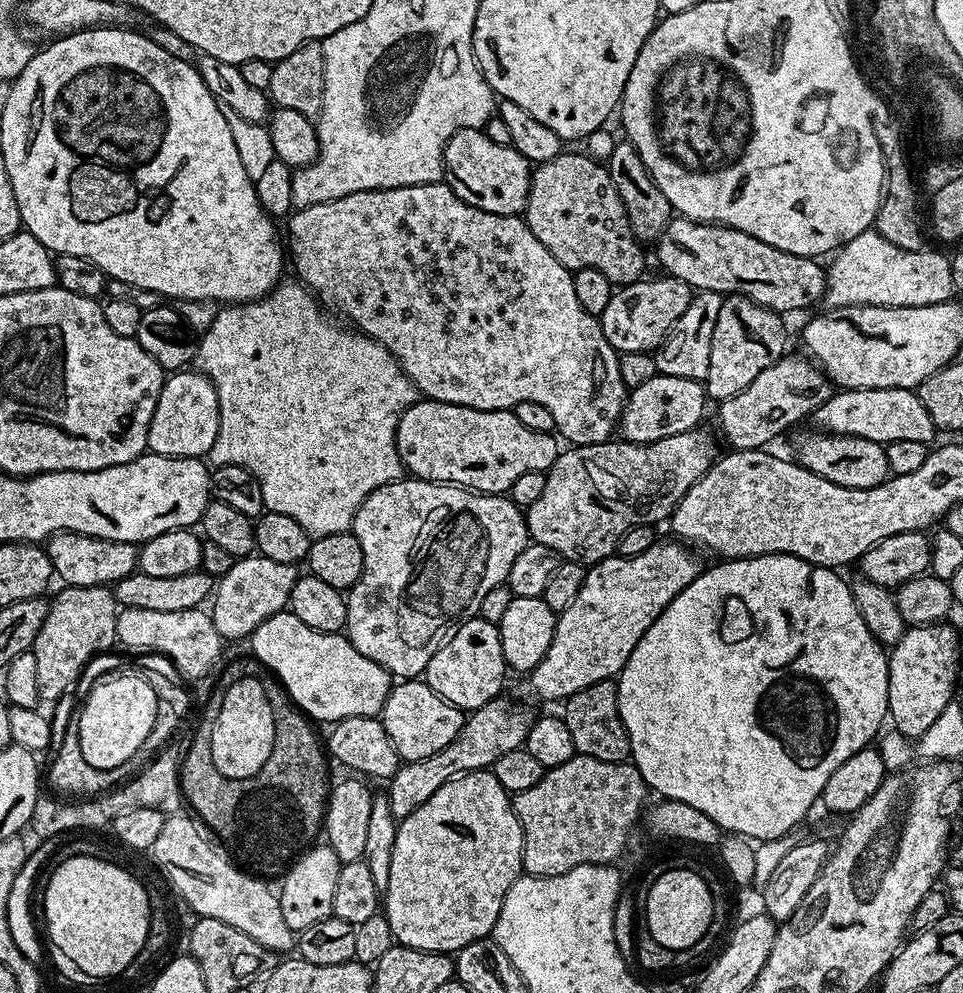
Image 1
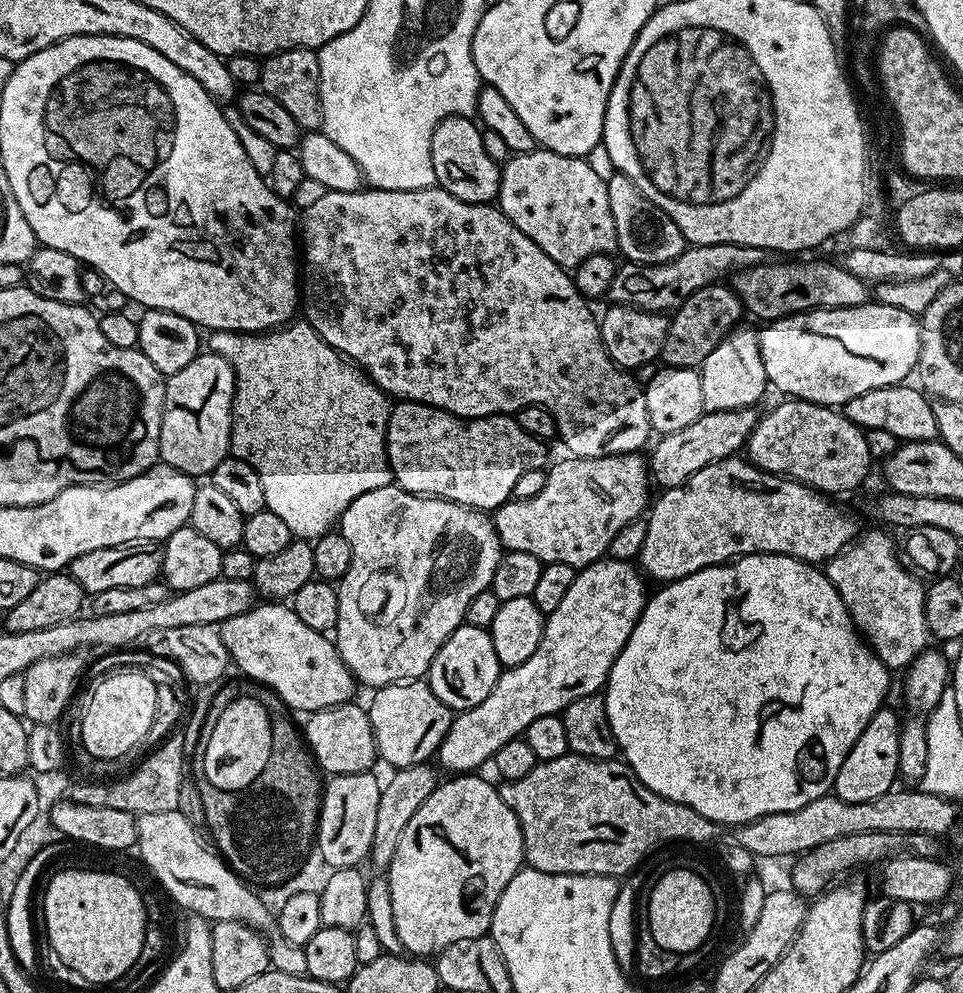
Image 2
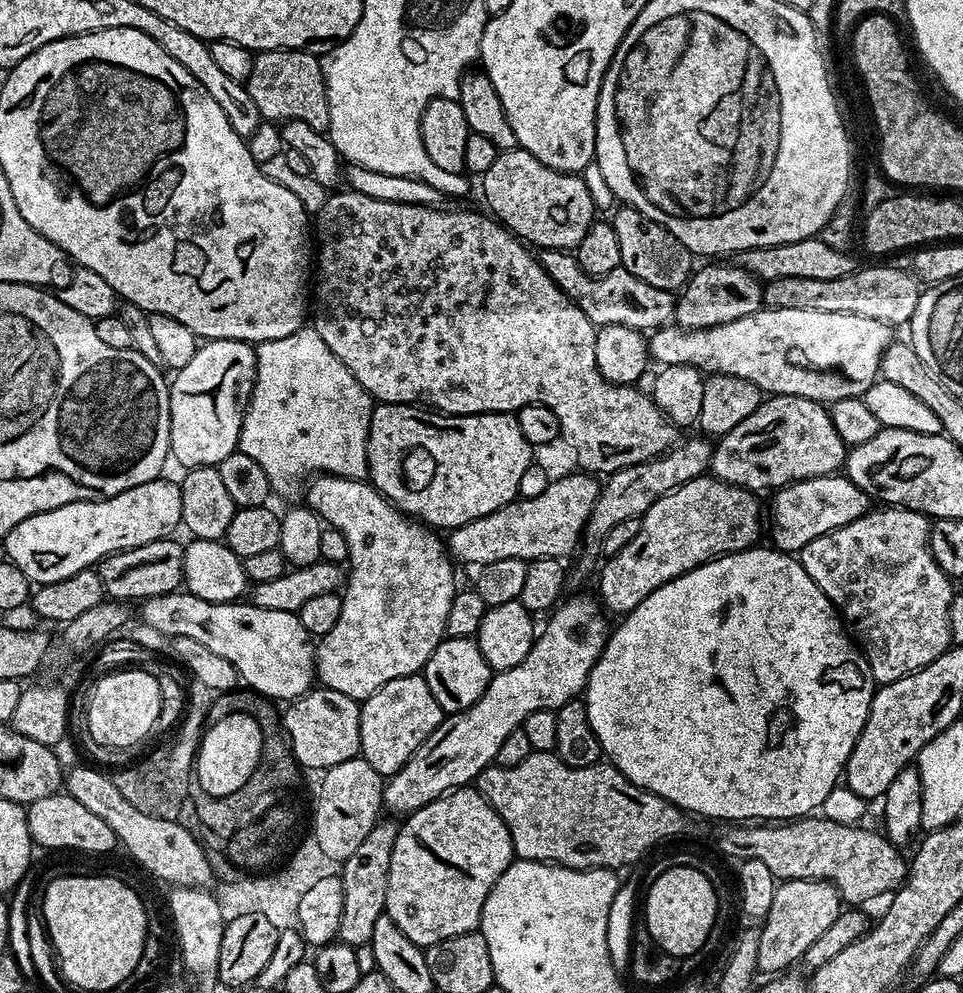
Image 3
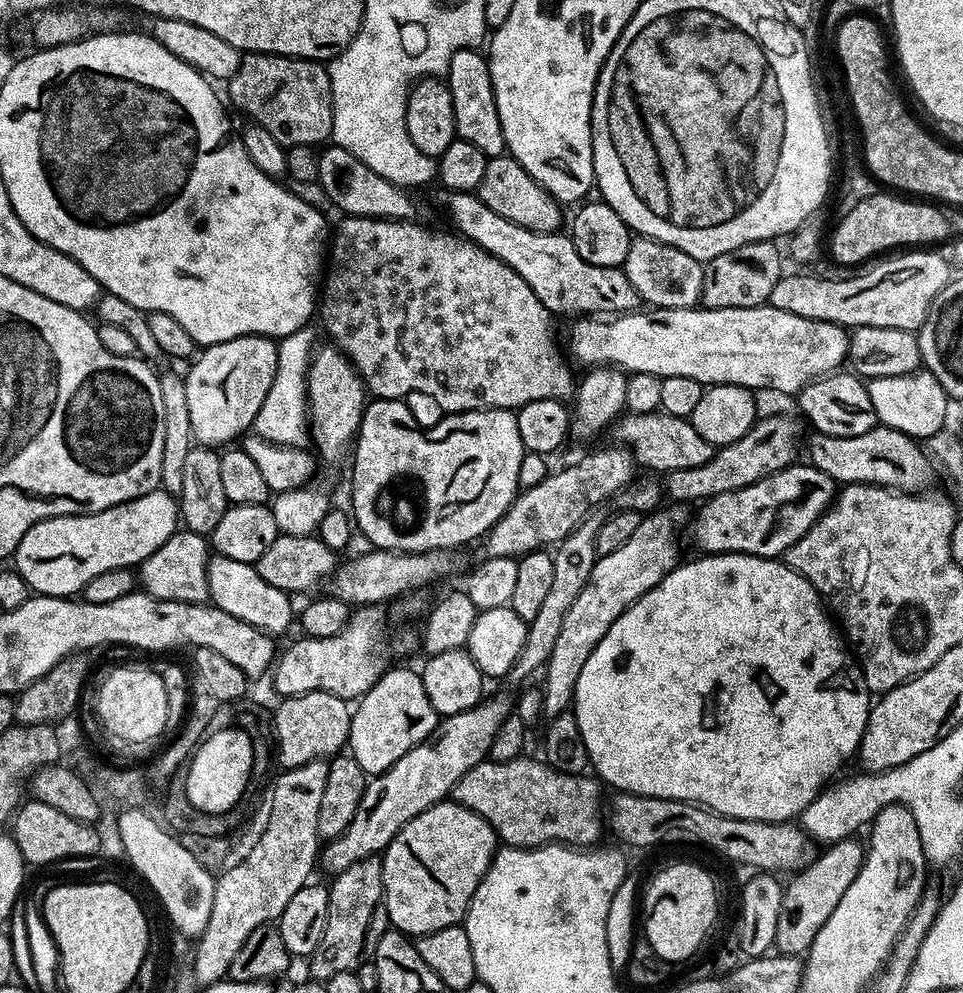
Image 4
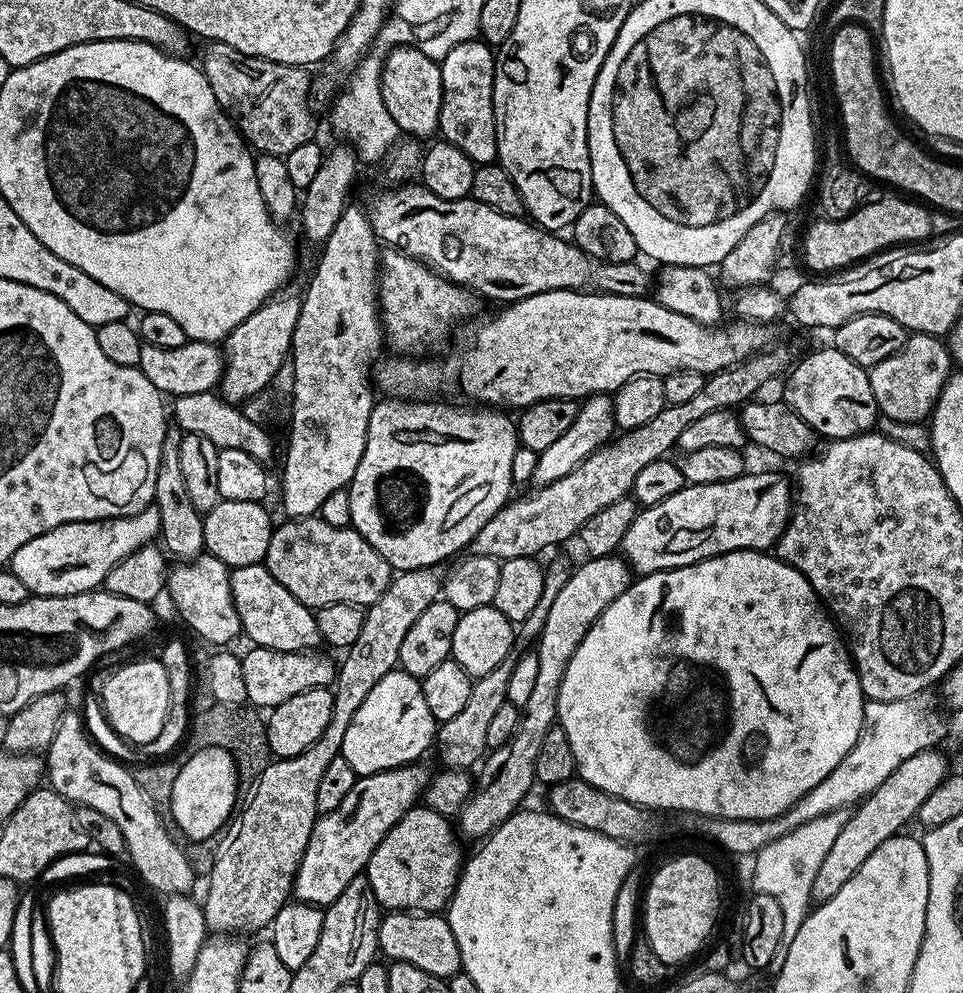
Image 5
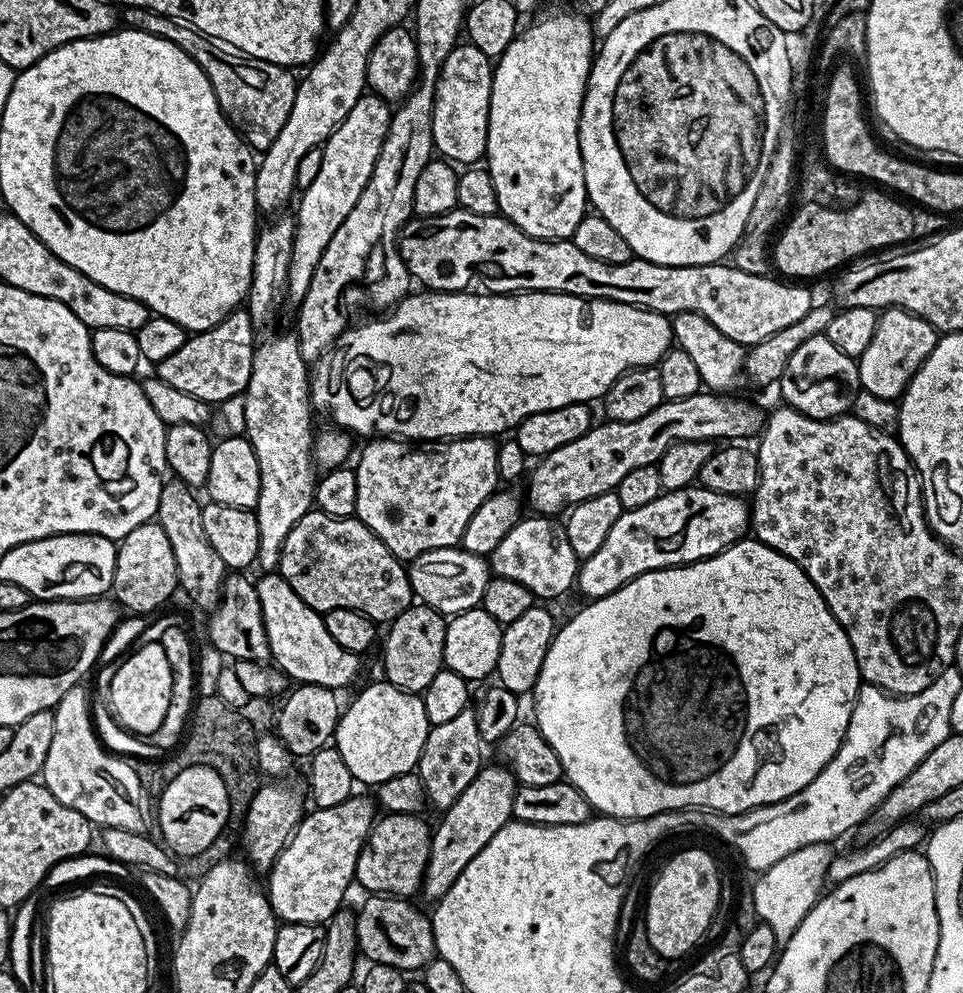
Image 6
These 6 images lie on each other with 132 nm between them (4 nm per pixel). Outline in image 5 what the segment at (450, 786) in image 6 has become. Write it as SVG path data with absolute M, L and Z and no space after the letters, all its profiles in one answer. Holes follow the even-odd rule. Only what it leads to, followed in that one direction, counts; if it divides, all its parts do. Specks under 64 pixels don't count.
M508 657L490 674L475 679L465 709L457 717L443 721L437 727L434 752L440 755L440 760L444 763L441 765L445 769L472 770L483 761L489 751L488 743L486 742L487 726L491 719L495 717L499 707L507 703L510 674L513 673L516 661L515 657Z

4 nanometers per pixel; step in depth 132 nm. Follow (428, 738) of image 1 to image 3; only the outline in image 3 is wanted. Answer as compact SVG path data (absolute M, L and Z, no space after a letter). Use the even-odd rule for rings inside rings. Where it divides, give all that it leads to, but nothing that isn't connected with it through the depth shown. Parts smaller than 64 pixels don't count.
M423 675L394 678L394 682L386 682L375 694L360 704L360 755L378 774L391 778L397 770L430 738L430 734L445 718L444 709L438 706L434 694L430 694L430 686L426 686Z

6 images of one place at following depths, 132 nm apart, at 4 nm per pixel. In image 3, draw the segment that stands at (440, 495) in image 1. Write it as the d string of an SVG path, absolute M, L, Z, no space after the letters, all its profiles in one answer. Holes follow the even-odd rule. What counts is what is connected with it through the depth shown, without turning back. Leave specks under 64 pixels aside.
M316 474L307 481L306 492L307 488L307 507L314 509L327 527L338 530L342 534L342 538L346 538L346 546L348 547L346 583L343 585L342 595L340 597L342 614L338 614L338 623L334 625L334 630L330 630L330 634L319 637L318 643L316 644L316 680L323 687L329 688L330 690L338 690L338 694L346 694L358 702L363 702L369 696L375 694L382 686L386 686L386 682L394 682L394 678L415 676L423 673L430 654L434 654L434 650L439 646L441 640L445 639L446 614L450 614L450 602L456 597L458 591L456 580L452 577L454 561L448 554L445 541L441 537L439 540L436 537L438 536L437 533L433 529L405 516L381 492L376 491L368 480L351 480L350 478L342 478L341 476Z

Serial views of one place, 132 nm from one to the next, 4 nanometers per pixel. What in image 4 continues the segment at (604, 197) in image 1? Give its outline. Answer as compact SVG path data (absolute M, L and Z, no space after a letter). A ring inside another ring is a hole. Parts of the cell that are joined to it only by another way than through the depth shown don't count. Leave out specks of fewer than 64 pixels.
M513 156L491 157L475 193L482 202L486 202L486 206L490 206L490 210L494 210L494 214L502 214L502 218L510 218L510 222L518 222L518 226L526 226L526 230L555 232L561 227L562 206L541 184L530 178L530 174L526 174Z

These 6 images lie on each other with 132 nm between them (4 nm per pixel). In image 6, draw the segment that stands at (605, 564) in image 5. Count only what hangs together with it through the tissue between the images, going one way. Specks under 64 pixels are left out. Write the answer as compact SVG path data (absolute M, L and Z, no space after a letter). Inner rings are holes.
M489 763L481 767L480 773L462 790L462 795L456 799L454 806L443 809L444 821L440 825L431 829L432 841L430 842L430 854L426 862L424 871L424 882L422 885L422 896L429 902L435 902L454 886L454 881L458 879L458 874L474 862L474 854L502 830L512 819L512 807L516 797L517 782L512 775L511 768Z

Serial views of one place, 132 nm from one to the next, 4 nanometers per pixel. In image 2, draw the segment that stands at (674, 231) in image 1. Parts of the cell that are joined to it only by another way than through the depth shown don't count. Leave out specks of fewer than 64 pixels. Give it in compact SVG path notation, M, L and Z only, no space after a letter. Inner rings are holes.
M824 260L772 263L765 262L735 273L730 280L730 287L740 300L743 311L757 316L760 322L780 320L784 316L795 316L797 312L811 312L817 308L849 308L869 303L869 285L847 272L839 263L830 264Z

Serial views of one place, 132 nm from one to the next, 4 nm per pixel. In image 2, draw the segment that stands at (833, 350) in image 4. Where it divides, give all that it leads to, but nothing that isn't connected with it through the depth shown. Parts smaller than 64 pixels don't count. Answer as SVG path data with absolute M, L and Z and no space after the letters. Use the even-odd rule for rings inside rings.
M879 302L849 308L817 308L765 323L758 332L768 383L785 397L811 404L843 406L850 398L891 384L905 383L920 363L920 322L913 313Z

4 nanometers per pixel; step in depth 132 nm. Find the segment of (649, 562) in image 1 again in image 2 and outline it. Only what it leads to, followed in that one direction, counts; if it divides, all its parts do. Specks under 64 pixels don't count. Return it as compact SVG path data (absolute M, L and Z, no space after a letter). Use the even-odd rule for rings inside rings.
M601 558L596 560L593 564L589 564L577 571L574 583L570 586L570 591L566 593L566 598L562 598L561 604L554 609L553 612L547 613L544 622L544 637L542 642L538 642L538 650L534 650L534 654L530 658L526 658L526 662L522 662L513 668L504 668L500 673L498 682L494 686L494 690L490 690L490 694L486 698L486 702L478 702L478 706L468 708L466 711L459 713L453 719L450 730L446 734L446 738L440 743L440 750L438 753L439 767L445 768L448 774L472 774L483 764L487 765L495 756L498 750L502 750L502 746L506 746L506 742L523 737L524 731L530 726L530 722L534 722L534 718L542 718L543 716L555 716L563 713L566 706L570 706L570 702L574 702L583 696L595 696L607 685L608 675L614 666L614 662L618 658L618 654L622 650L622 646L626 646L626 642L630 638L630 634L634 630L634 626L640 621L642 610L648 604L648 597L650 595L649 589L644 589L646 585L645 577L642 575L639 567L635 563L626 560L614 560L611 558Z

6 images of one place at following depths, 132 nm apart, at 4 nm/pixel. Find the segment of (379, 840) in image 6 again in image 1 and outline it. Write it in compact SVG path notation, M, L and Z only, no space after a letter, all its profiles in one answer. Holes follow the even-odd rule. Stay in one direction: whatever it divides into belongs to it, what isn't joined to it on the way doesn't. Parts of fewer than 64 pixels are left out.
M491 770L482 772L465 772L462 776L455 776L453 780L448 780L414 814L410 814L396 825L396 837L394 838L394 854L390 858L390 882L382 896L382 911L388 917L392 939L397 945L413 948L414 950L426 950L427 952L447 952L455 954L462 946L466 946L475 940L483 940L493 935L498 914L502 910L502 902L514 886L514 882L519 880L524 867L524 839L522 838L522 826L518 822L516 812L512 808L512 796L504 789L502 782L494 778Z

